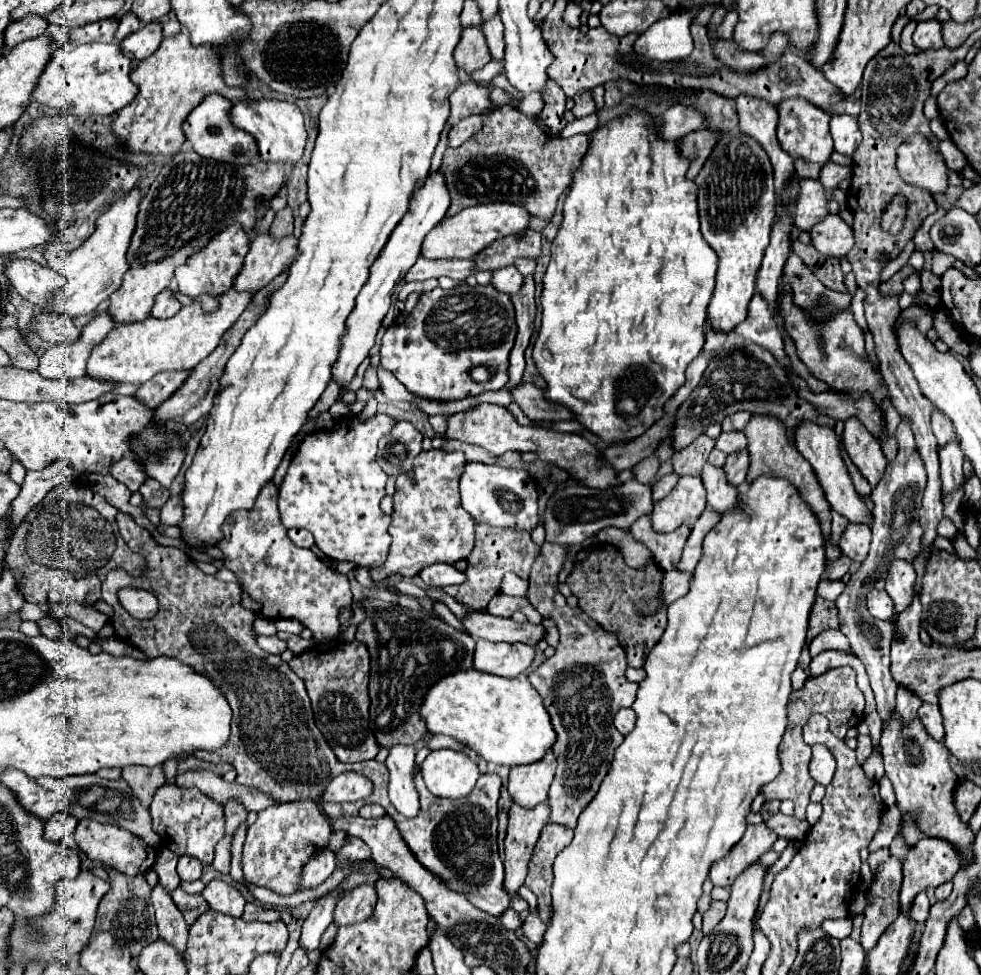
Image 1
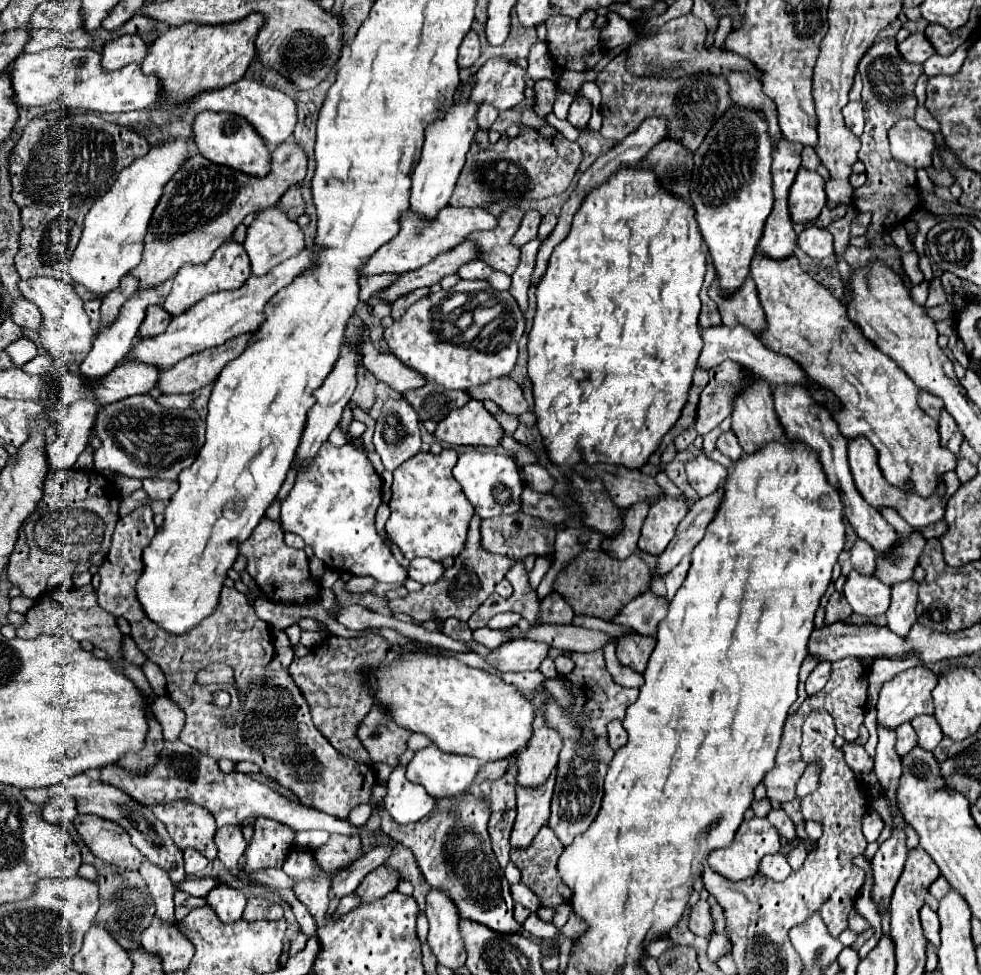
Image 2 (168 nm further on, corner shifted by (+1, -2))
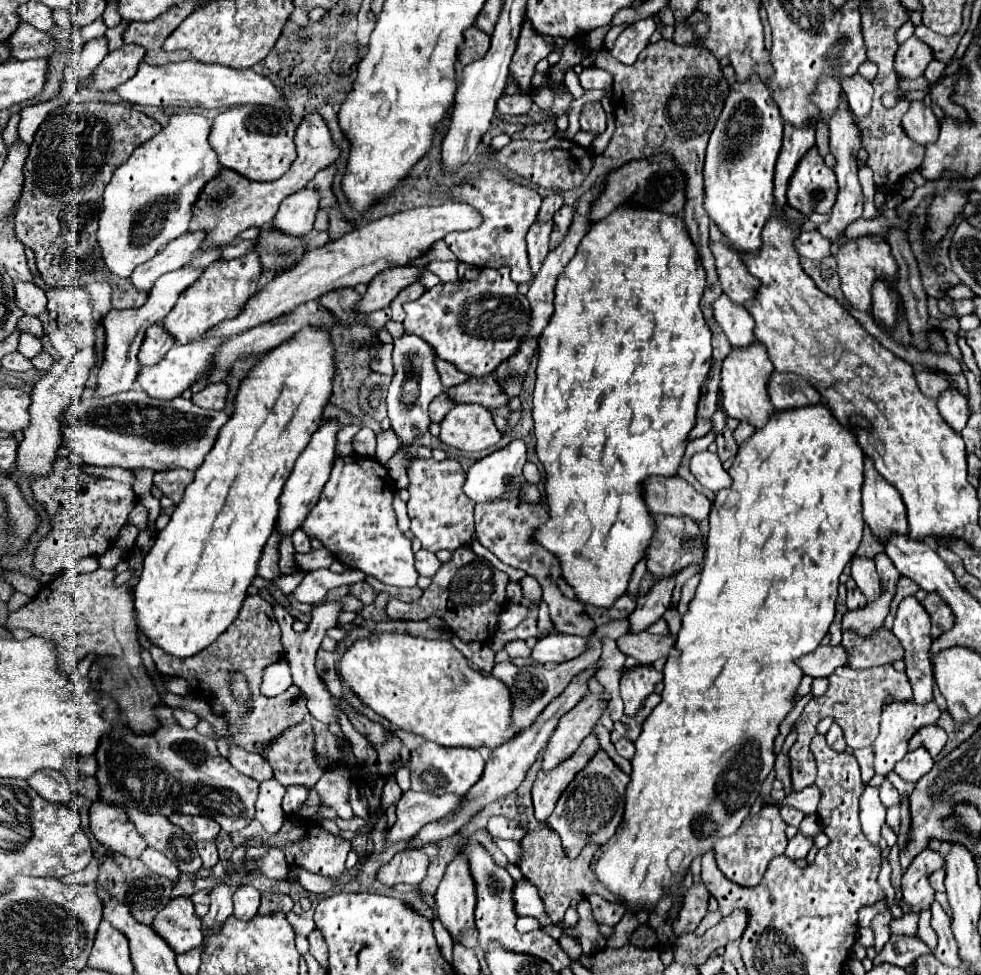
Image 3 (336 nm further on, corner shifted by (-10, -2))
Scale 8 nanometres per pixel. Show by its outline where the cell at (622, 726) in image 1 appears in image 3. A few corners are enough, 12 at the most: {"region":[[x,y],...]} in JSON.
{"region":[[622,737],[614,743],[616,751],[632,759],[634,757],[634,743],[628,737]]}

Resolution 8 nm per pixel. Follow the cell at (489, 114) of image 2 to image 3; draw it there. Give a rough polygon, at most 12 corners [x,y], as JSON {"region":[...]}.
{"region":[[502,95],[496,103],[500,115],[524,115],[532,99]]}

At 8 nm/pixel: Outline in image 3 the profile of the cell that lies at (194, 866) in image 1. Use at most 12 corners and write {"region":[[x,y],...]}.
{"region":[[196,843],[202,867],[212,869],[218,863],[216,843]]}

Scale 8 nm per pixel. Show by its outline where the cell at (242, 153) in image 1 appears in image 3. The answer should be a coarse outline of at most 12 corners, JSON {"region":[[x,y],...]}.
{"region":[[242,105],[214,117],[222,167],[252,181],[296,159],[286,111]]}

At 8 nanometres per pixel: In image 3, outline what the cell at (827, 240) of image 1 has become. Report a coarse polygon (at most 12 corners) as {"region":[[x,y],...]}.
{"region":[[818,229],[802,231],[796,249],[802,257],[832,255],[830,239]]}

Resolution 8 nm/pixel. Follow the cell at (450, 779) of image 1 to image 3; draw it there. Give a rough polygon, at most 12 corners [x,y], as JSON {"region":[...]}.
{"region":[[426,741],[412,751],[412,789],[464,795],[480,751]]}

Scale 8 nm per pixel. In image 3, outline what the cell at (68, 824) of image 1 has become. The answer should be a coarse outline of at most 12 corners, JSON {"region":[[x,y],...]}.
{"region":[[58,771],[30,777],[46,801],[70,805],[74,793]]}

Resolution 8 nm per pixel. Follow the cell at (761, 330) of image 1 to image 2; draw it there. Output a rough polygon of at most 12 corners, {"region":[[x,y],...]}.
{"region":[[747,277],[735,293],[719,279],[709,287],[723,325],[755,333],[767,325],[755,283]]}

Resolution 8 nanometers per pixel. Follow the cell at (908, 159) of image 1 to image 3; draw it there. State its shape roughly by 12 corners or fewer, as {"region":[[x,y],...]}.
{"region":[[912,101],[902,119],[906,135],[920,145],[934,143],[940,121],[922,101]]}

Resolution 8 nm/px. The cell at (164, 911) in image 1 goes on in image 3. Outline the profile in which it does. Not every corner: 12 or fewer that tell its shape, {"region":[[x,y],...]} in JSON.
{"region":[[152,847],[142,861],[150,871],[164,875],[172,883],[180,877],[178,867]]}

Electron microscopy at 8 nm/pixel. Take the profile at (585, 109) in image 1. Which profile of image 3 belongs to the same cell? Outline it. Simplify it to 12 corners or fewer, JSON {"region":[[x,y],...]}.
{"region":[[586,103],[580,111],[584,131],[602,133],[606,113],[600,103]]}

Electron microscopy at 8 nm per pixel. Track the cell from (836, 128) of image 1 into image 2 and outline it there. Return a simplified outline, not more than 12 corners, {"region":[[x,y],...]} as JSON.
{"region":[[849,101],[843,107],[847,127],[863,133],[863,101]]}

